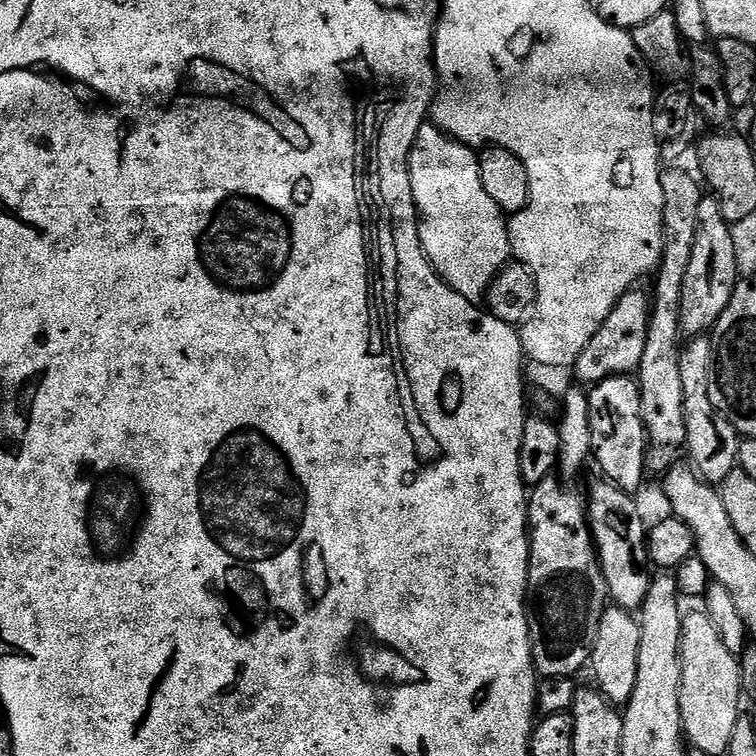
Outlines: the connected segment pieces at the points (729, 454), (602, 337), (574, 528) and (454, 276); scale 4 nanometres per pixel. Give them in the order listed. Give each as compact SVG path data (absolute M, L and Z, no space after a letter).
M711 335L691 337L681 347L680 369L682 370L682 398L684 399L684 421L686 422L686 456L689 456L691 467L697 476L705 484L719 486L736 467L740 458L741 437L734 430L734 426L724 415L710 402L710 370L712 369L712 345L714 341Z
M633 290L627 292L614 306L612 313L602 322L598 334L586 342L586 350L578 354L574 365L574 373L581 385L591 386L601 384L615 376L632 376L639 373L642 354L646 350L646 334L650 326L652 310L650 296L646 291Z
M553 478L535 485L528 498L528 629L532 660L536 664L537 673L544 678L572 678L583 664L585 667L589 663L592 646L586 641L598 630L600 615L604 613L609 599L606 578L600 569L600 559L596 557L596 544L588 529L586 500L574 489L576 488L565 486L559 479Z
M426 122L414 138L414 146L408 159L410 186L416 203L416 214L420 221L420 241L424 253L439 274L462 298L480 302L487 297L489 288L504 268L513 259L508 237L509 217L499 208L498 203L487 194L479 172L480 158L473 149L460 140L454 140L435 123Z

